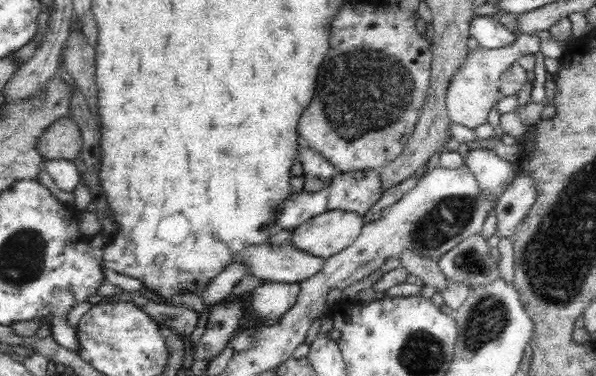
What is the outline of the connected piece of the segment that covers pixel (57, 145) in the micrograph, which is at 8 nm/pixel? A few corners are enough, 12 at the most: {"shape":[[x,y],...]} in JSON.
{"shape":[[69,116],[54,121],[36,143],[45,161],[76,161],[80,128]]}

